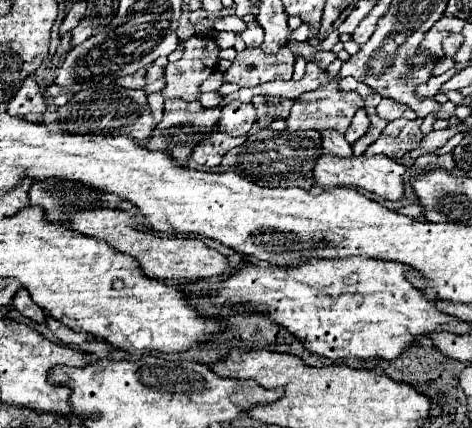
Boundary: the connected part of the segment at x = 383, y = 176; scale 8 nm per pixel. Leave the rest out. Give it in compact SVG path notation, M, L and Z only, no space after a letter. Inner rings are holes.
M330 152L322 154L316 160L316 166L312 170L312 178L316 184L324 188L334 186L352 186L352 188L364 188L384 200L400 200L404 196L404 172L406 168L388 156L350 156L350 158L338 158Z

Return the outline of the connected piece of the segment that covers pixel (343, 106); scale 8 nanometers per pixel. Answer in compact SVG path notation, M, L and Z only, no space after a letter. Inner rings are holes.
M328 82L314 92L302 94L302 98L294 102L288 118L288 130L332 128L344 134L356 110L362 106L364 102L356 92L340 92L336 82Z

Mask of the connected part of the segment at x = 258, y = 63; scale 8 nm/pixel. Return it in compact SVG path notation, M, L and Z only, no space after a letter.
M246 48L224 72L224 82L258 86L268 80L288 80L292 78L292 66L294 56L290 48L282 48L278 54L264 54L260 48Z

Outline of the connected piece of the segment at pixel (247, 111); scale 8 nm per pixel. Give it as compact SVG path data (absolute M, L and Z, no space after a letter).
M234 100L222 108L222 118L220 118L220 130L232 136L238 134L248 134L256 122L256 108L252 102L240 102Z

